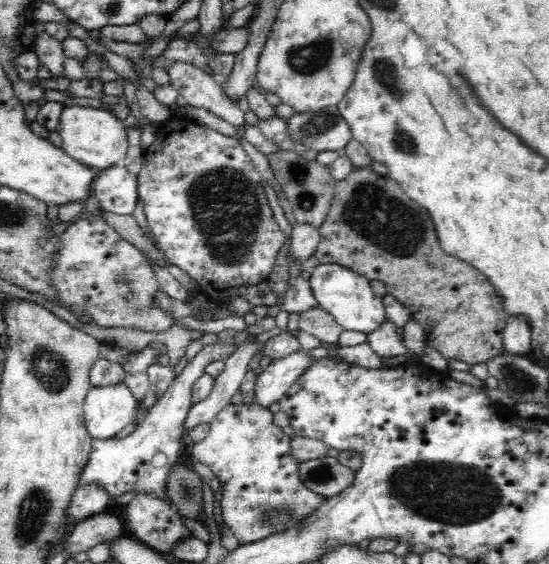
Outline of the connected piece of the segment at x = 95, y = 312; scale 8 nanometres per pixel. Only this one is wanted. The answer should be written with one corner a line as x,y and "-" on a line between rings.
78,215
60,236
62,248
52,281
60,295
60,303
76,315
88,315
98,327
130,328
143,332
165,332
175,322
155,303
159,290
152,267
128,241
121,239
102,215

